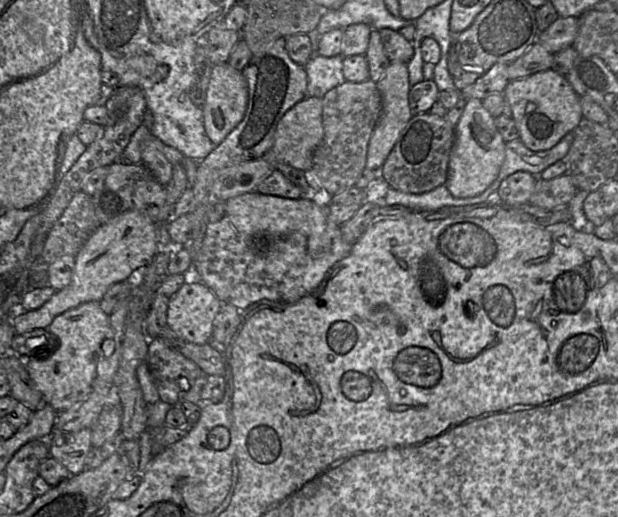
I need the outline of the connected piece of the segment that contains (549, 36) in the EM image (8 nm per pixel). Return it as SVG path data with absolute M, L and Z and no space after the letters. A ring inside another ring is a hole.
M558 17L546 30L538 31L536 41L554 54L572 45L577 36L578 27L579 18Z

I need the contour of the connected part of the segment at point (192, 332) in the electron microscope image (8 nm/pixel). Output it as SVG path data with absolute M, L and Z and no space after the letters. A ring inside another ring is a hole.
M189 278L172 297L167 325L184 341L198 345L210 342L213 322L222 302L203 282Z

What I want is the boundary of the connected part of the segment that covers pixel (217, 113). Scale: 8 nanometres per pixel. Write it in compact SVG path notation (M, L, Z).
M228 62L215 65L202 109L206 134L216 146L243 120L247 105L248 84L242 71L233 68Z

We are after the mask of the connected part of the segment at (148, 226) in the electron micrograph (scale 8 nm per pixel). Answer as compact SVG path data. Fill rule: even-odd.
M128 211L102 224L75 256L76 264L71 283L58 290L36 310L26 311L14 318L16 334L36 328L46 329L53 319L67 310L89 301L101 301L108 289L132 275L140 275L159 251L159 247L174 250L165 225L156 223L147 213Z

